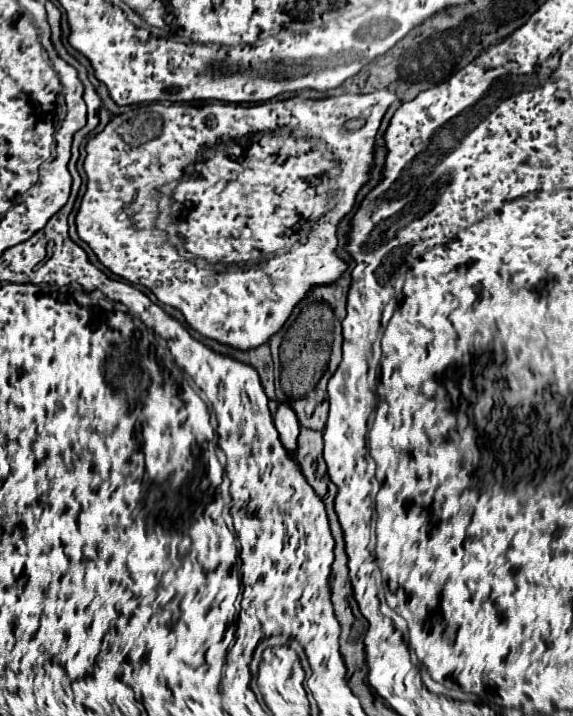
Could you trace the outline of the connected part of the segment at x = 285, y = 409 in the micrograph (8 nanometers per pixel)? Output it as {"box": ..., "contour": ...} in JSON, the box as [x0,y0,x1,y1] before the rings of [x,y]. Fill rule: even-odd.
{"box":[274,403,300,455],"contour":[[[282,403],[274,415],[274,425],[276,431],[280,435],[280,443],[284,443],[284,447],[288,447],[288,455],[296,455],[296,437],[300,433],[298,421],[296,421],[296,413],[292,411],[292,407],[288,403]]]}

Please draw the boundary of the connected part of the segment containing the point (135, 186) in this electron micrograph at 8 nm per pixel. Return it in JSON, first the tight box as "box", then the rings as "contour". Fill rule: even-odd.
{"box":[76,91,396,351],"contour":[[[374,91],[366,95],[344,93],[324,99],[272,99],[253,106],[220,101],[201,105],[128,105],[120,115],[114,115],[110,119],[102,133],[88,139],[84,161],[88,185],[76,215],[78,237],[88,243],[98,261],[114,275],[134,285],[148,287],[160,303],[182,311],[186,323],[202,337],[240,351],[256,349],[268,343],[270,337],[282,329],[294,307],[302,299],[306,299],[314,287],[334,285],[346,271],[346,263],[336,255],[336,229],[342,217],[352,211],[358,191],[370,179],[370,173],[374,169],[376,133],[386,109],[394,101],[396,95],[392,95],[390,91]],[[158,115],[162,117],[160,137]],[[352,119],[362,119],[364,125],[360,129],[346,129],[346,123]],[[122,137],[140,139],[138,145],[128,145]],[[182,171],[186,171],[184,179],[180,179]],[[174,179],[180,179],[178,187],[174,189],[174,203],[186,207],[182,209],[180,217],[178,209],[172,213],[178,219],[178,237],[184,239],[184,249],[196,261],[212,263],[212,267],[216,269],[230,267],[222,275],[216,275],[214,269],[194,265],[192,261],[180,257],[178,249],[167,244],[167,234],[154,231],[156,187]],[[124,205],[130,205],[128,219],[120,221],[118,213],[124,209]],[[302,223],[308,223],[308,233],[298,233]]]}

